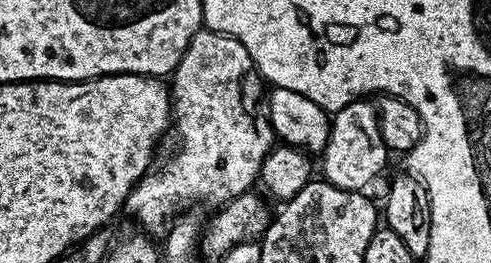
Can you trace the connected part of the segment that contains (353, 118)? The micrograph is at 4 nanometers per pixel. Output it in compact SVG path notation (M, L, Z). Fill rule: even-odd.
M349 99L337 114L332 114L329 127L329 139L325 144L325 152L320 154L321 161L320 176L330 181L340 189L356 189L358 191L368 190L368 185L380 175L385 169L385 160L391 157L391 151L383 143L381 134L381 120L377 118L377 111L374 102L369 99Z

